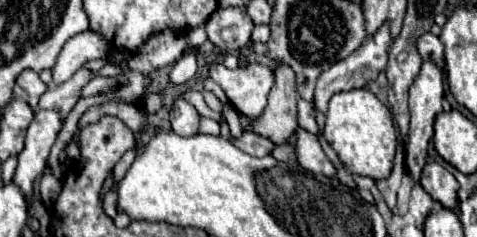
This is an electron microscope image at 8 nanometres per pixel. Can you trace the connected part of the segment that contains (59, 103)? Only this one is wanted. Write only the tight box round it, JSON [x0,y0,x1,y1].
[40,68,92,118]

